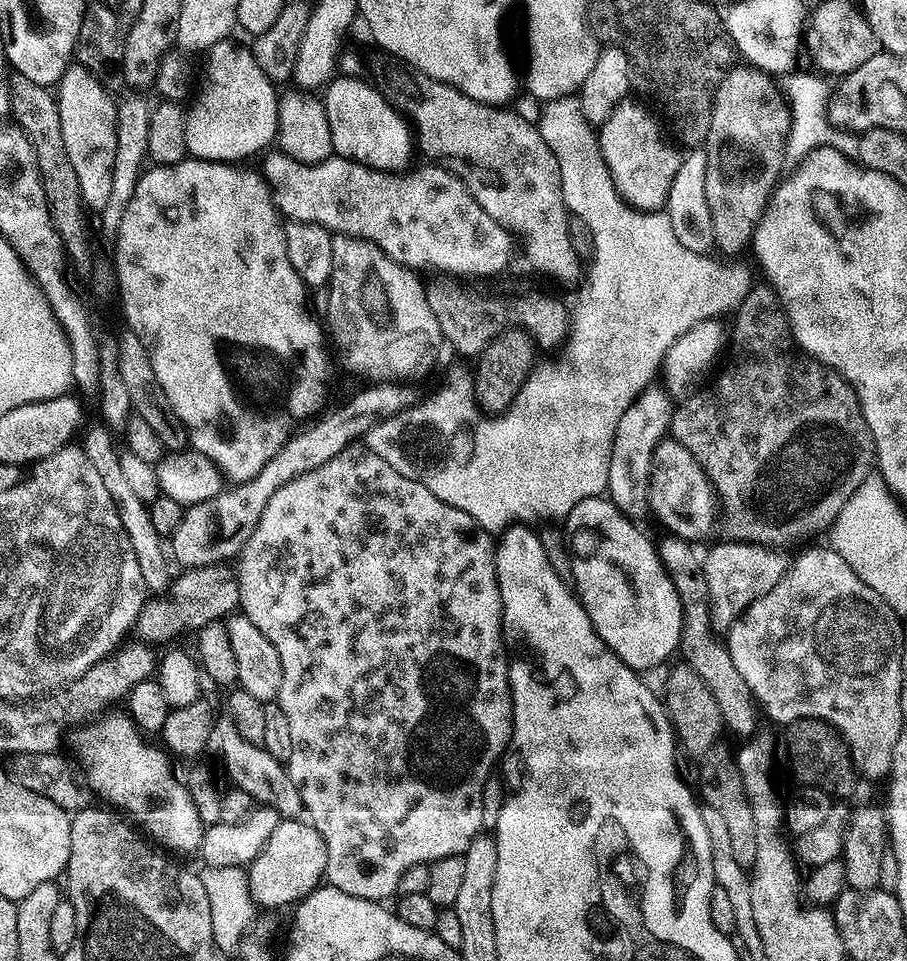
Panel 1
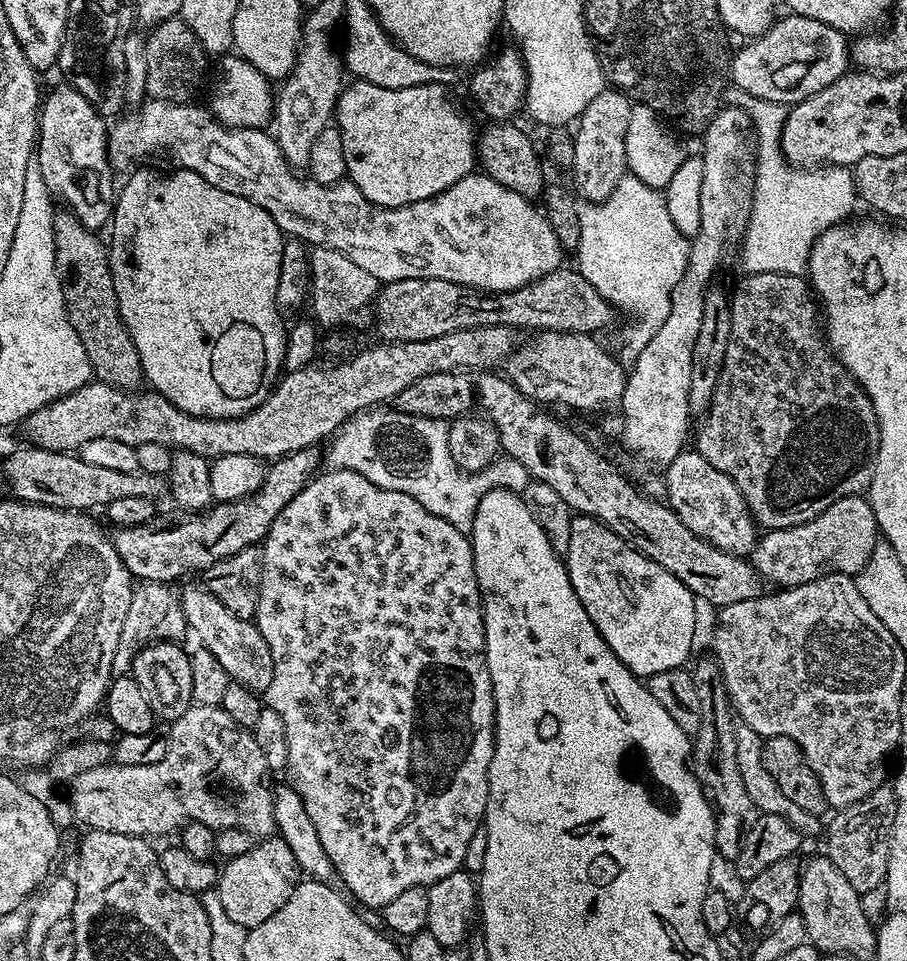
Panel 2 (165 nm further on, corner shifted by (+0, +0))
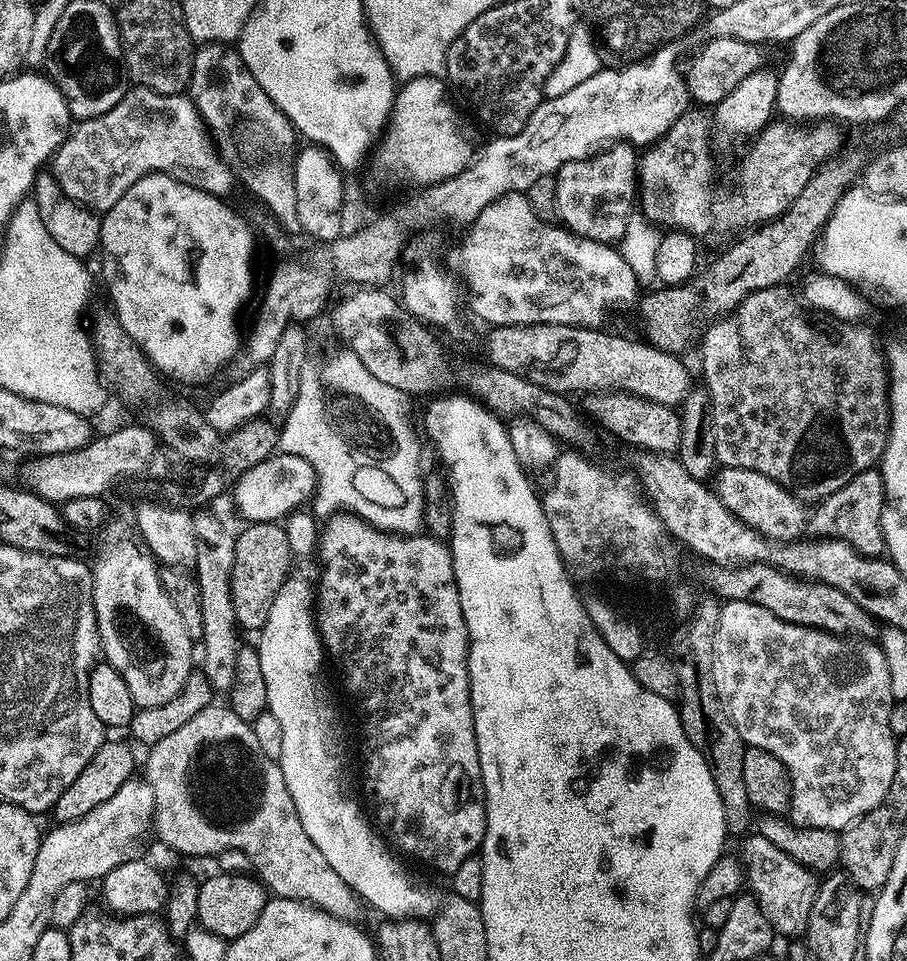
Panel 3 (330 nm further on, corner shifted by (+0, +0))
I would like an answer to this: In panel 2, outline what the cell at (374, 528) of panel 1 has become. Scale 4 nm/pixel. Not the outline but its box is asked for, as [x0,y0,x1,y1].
[254,468,496,910]

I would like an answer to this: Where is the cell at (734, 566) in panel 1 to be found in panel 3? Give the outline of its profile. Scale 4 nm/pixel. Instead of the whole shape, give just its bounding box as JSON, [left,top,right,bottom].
[810,467,885,558]

